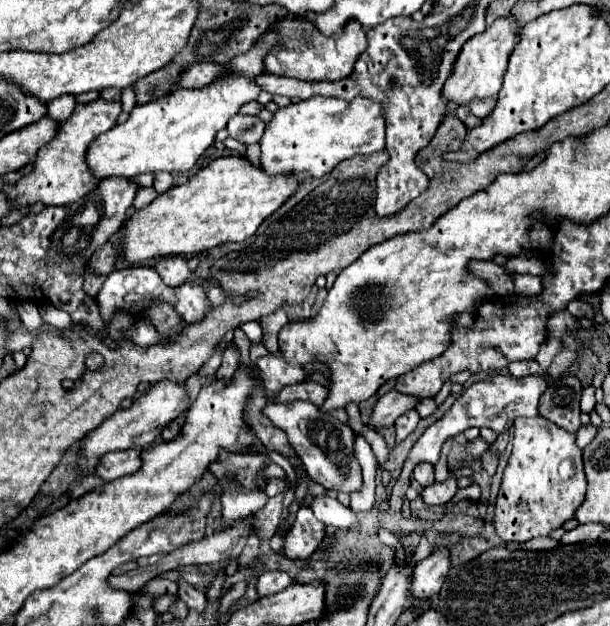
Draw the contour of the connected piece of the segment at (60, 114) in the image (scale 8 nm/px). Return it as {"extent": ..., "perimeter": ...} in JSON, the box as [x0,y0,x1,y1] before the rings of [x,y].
{"extent":[47,96,77,122],"perimeter":[[[71,96],[55,98],[55,102],[47,102],[47,116],[51,116],[53,120],[63,122],[67,116],[71,116],[75,104],[77,104],[77,102],[75,102],[75,98],[71,98]]]}

